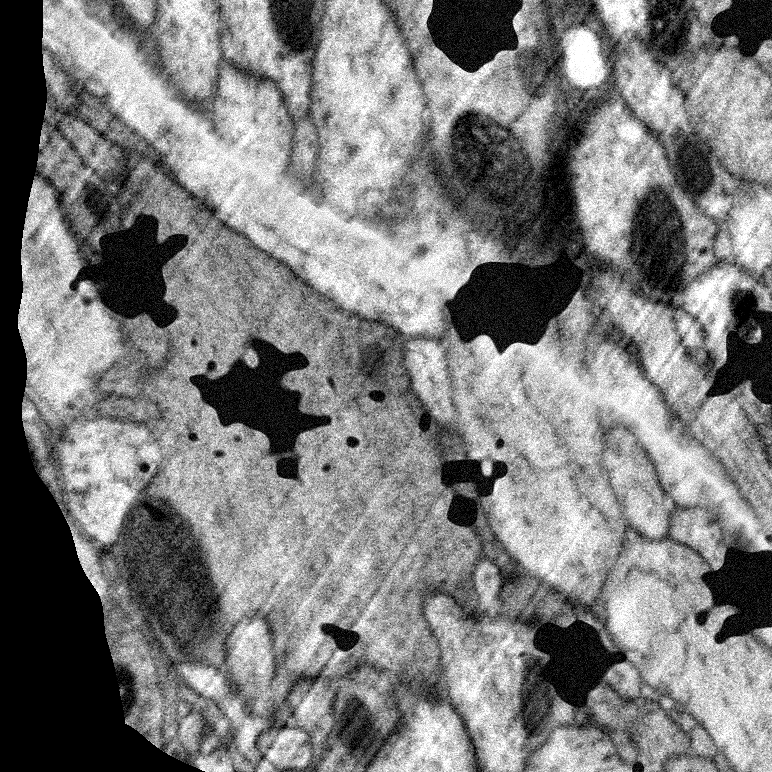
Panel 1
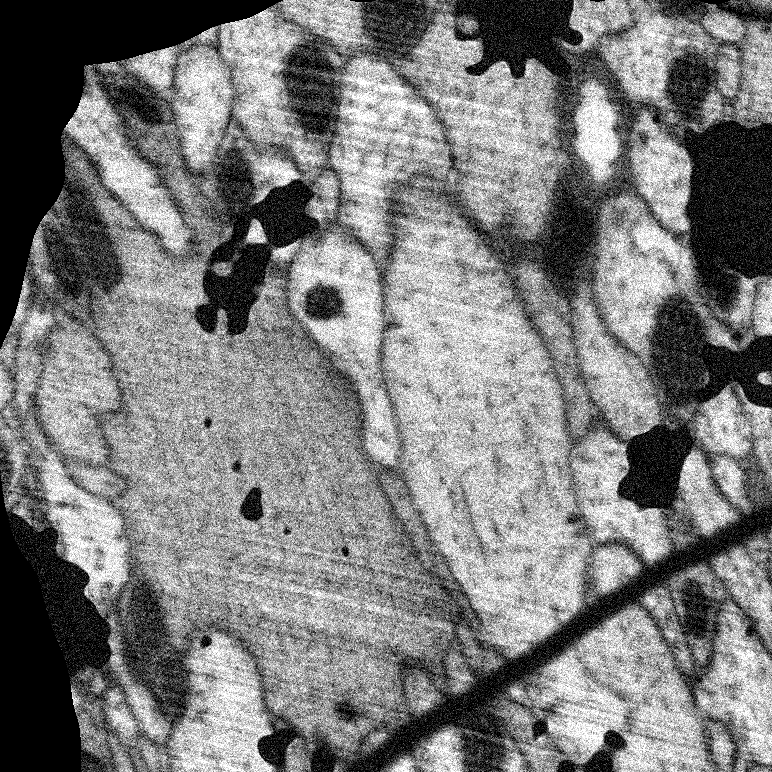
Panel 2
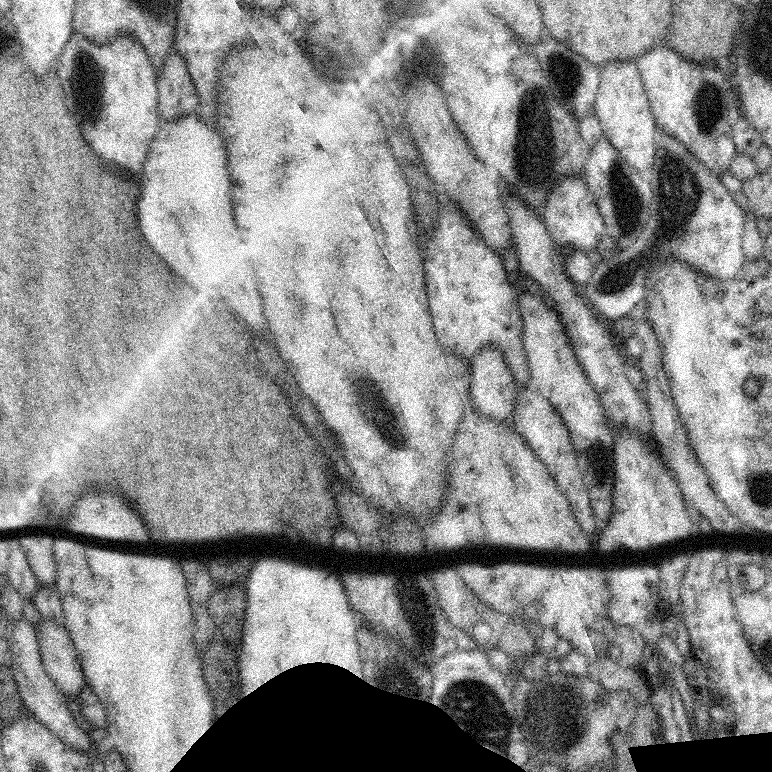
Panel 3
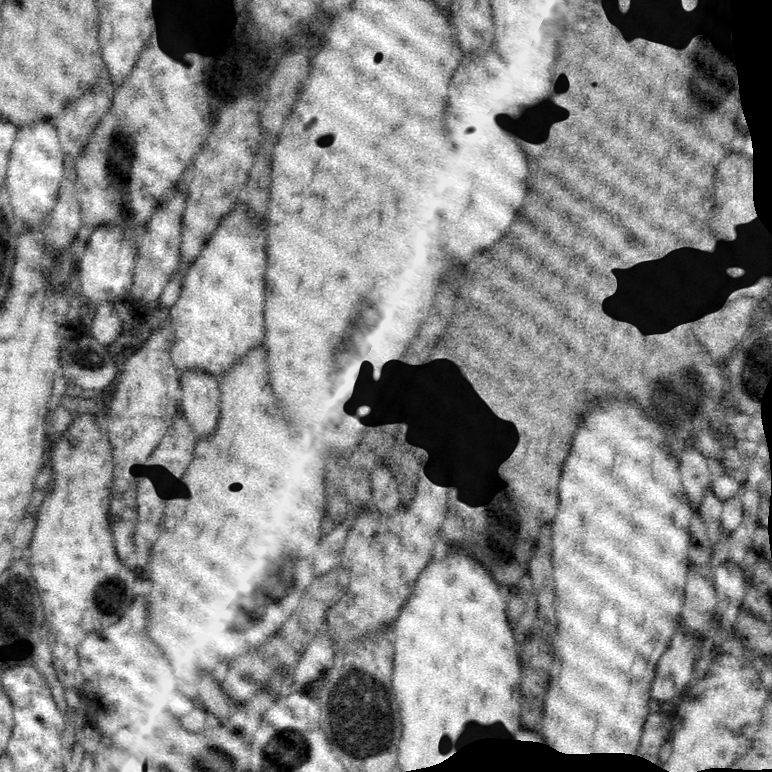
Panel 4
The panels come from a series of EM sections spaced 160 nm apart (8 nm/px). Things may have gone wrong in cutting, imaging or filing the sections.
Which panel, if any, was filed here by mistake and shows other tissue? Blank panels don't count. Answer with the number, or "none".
none

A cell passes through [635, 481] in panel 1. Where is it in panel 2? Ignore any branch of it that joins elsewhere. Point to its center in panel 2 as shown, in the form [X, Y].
[617, 576]

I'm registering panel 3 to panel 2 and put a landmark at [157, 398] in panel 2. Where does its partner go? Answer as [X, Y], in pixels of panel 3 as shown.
[31, 342]

